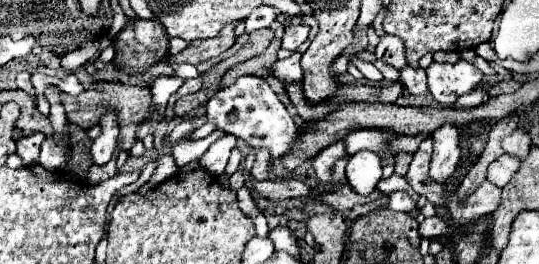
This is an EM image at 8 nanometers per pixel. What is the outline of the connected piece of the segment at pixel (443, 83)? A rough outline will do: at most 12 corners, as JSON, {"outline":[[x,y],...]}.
{"outline":[[470,62],[426,68],[428,90],[442,106],[480,88]]}

